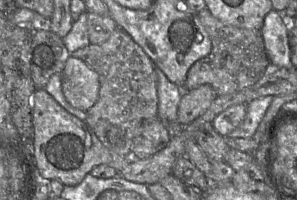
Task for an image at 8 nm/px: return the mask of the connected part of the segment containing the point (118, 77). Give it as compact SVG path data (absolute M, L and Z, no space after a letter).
M116 27L108 40L75 50L72 56L83 60L97 74L100 91L97 102L86 111L86 124L110 151L131 157L135 131L145 120L158 117L158 78L154 62L133 38Z

